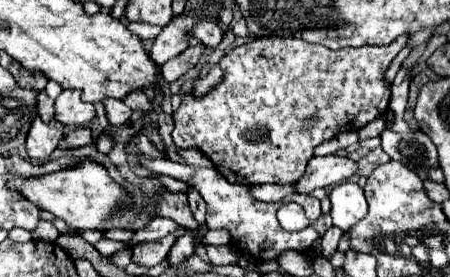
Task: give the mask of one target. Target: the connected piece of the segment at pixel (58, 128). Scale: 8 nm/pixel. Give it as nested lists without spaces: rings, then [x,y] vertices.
[[[35,117],[31,121],[29,133],[27,133],[27,141],[25,141],[25,149],[31,161],[47,161],[49,155],[57,149],[57,143],[63,139],[63,125],[59,121],[51,121],[51,123],[43,123],[39,117]]]

